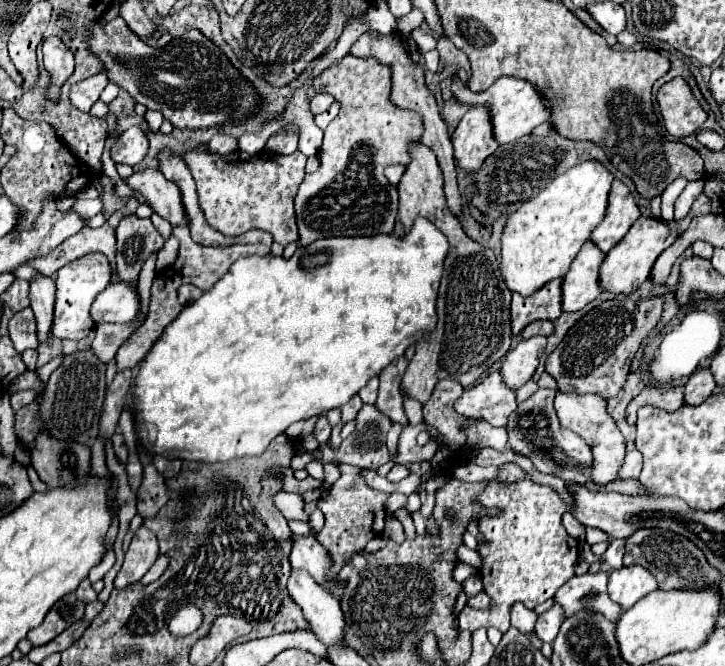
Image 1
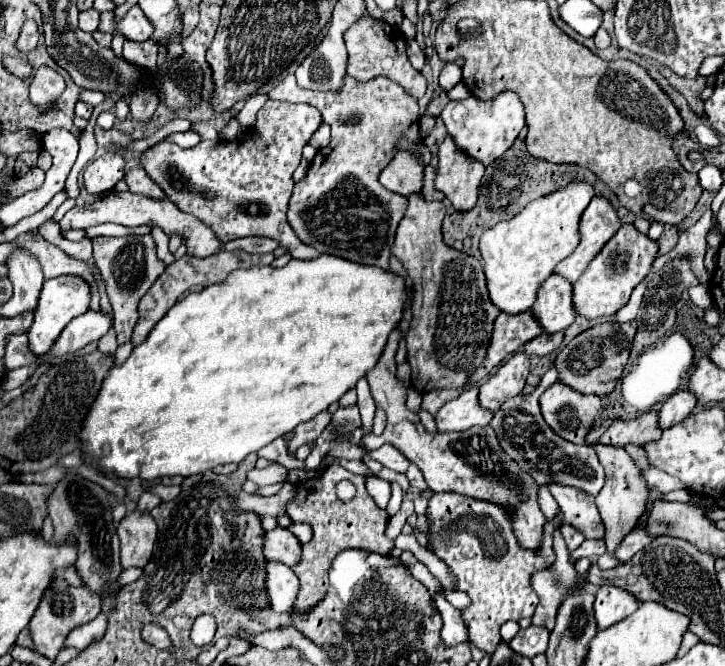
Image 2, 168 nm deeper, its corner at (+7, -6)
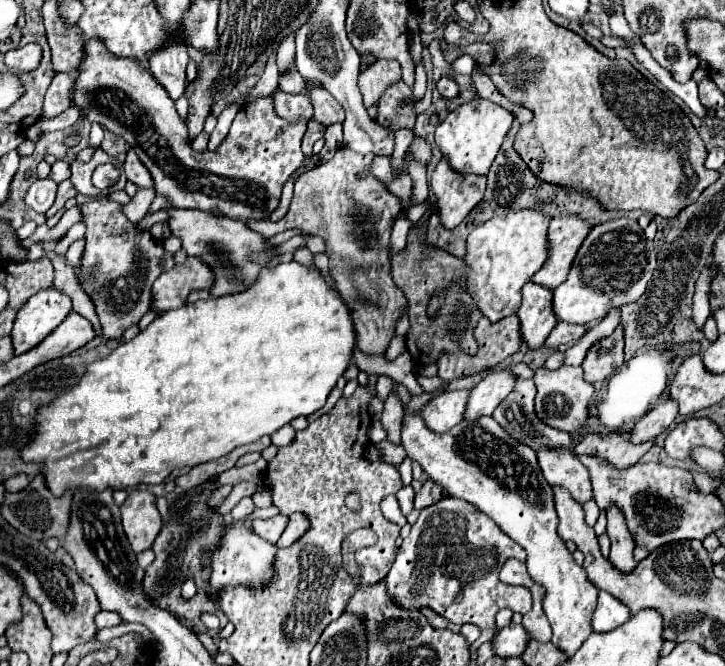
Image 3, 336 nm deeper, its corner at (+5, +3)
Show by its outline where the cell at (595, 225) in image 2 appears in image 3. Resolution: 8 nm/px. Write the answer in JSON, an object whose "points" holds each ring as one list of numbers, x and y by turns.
{"points":[[561,216,553,218,547,228,547,248,549,256,543,268,531,278,531,282,547,288,559,286,571,268,571,262,575,258,575,252,579,250,581,242,589,234,589,224,585,220,579,220,575,216]]}

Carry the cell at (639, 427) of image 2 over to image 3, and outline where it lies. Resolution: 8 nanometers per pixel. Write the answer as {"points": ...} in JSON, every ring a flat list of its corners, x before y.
{"points":[[589,434,585,436,575,448,573,452,577,456,587,454,587,456,599,456,605,458,607,462,611,462,617,470,627,470,633,464,639,462,639,458,655,444,655,440,645,442,645,444,631,444,629,438,625,438,623,434,609,434,605,438,597,436,597,434]]}

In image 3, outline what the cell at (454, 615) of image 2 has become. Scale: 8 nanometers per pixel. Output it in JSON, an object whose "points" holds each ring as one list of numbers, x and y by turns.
{"points":[[463,624,461,626,461,634,463,634,463,638,465,638,465,642,467,642,467,648,479,638,479,634,481,634,481,630,475,626,475,624]]}

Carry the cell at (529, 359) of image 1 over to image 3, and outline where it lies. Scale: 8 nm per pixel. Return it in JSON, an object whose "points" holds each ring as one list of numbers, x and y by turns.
{"points":[[493,370,487,374,473,390,467,400,463,420,479,420,481,416,491,416,503,398,513,390,515,376,509,370]]}

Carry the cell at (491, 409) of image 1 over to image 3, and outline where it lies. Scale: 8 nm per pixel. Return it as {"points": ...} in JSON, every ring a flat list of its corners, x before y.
{"points":[[451,390,437,394,425,408,423,408,423,422,429,430,443,434,457,426,463,420,463,410,469,398,469,390]]}

